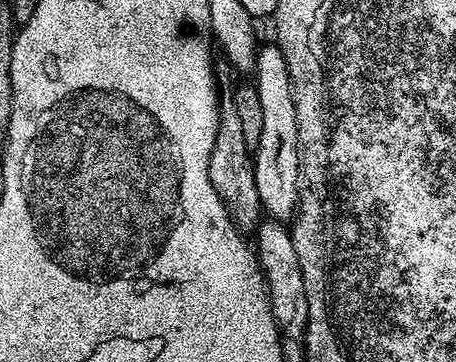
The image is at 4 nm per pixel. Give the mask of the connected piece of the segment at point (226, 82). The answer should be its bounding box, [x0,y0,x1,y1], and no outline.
[209,73,264,236]

